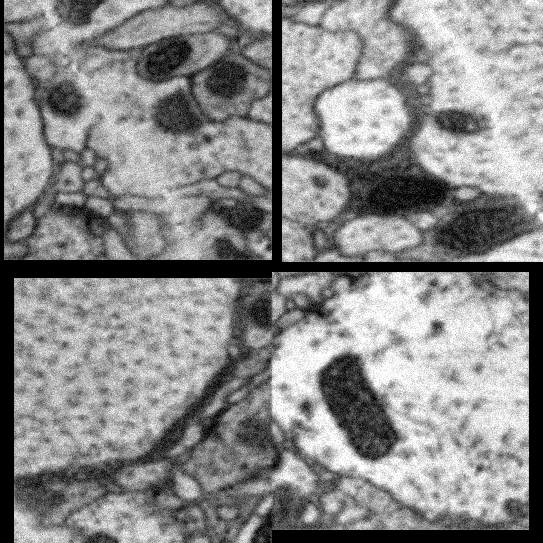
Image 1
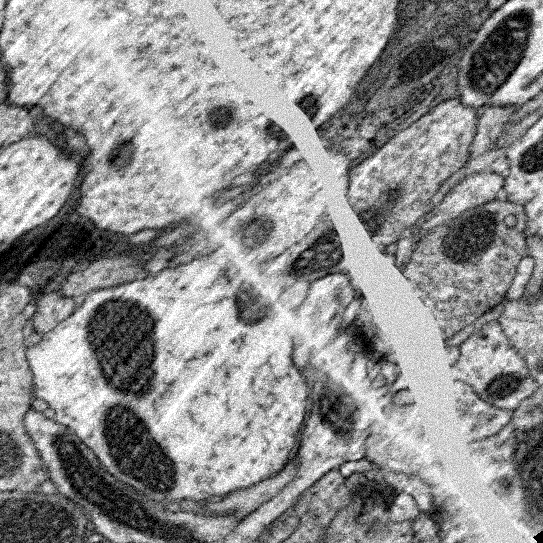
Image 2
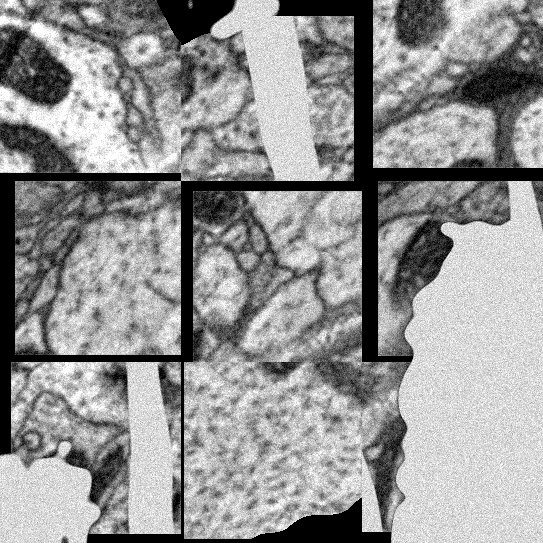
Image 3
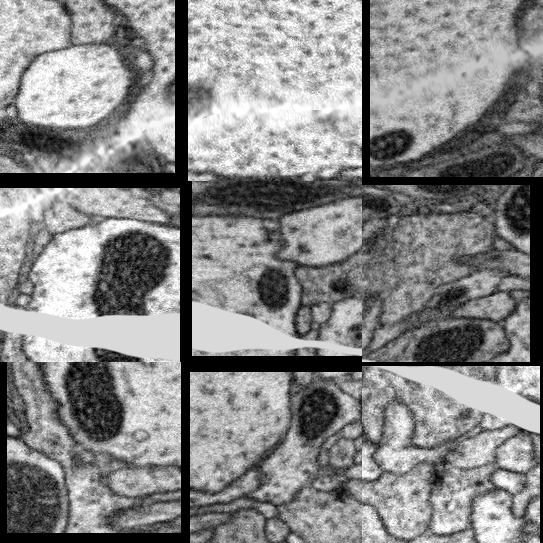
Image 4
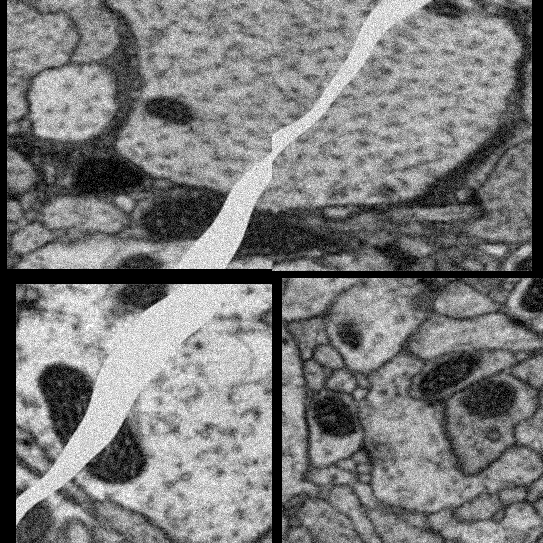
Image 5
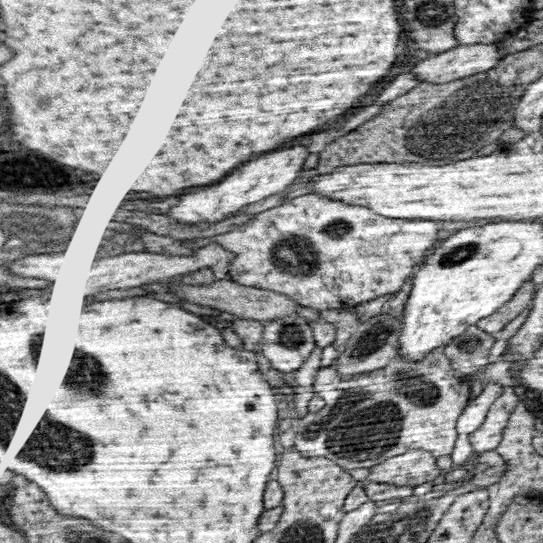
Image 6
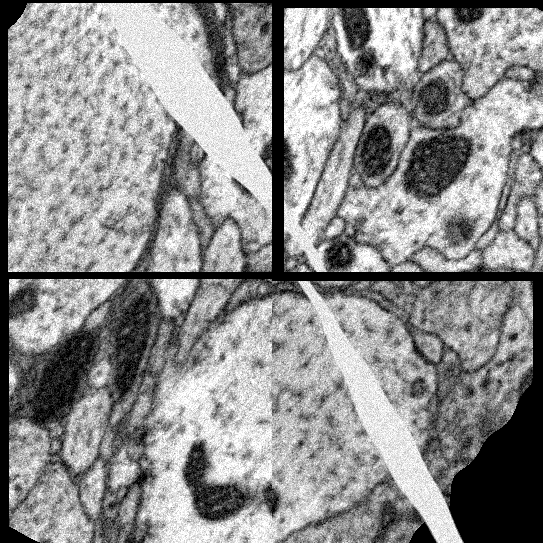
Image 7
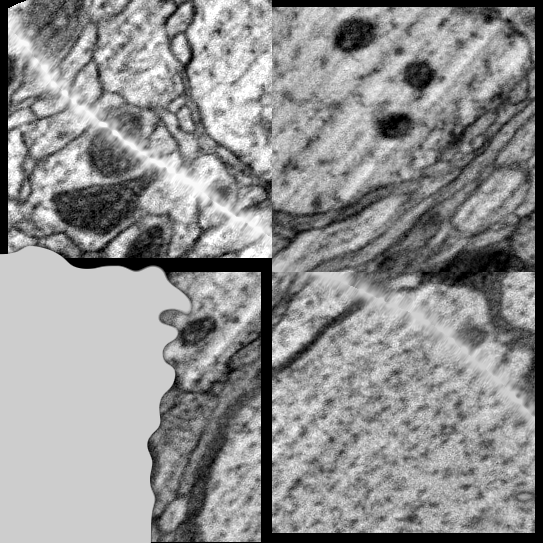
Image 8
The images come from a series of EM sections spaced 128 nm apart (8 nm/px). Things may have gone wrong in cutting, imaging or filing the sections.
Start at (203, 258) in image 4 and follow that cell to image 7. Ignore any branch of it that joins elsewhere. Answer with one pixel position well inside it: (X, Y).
(213, 433)

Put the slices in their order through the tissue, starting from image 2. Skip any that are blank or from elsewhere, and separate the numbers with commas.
2, 4, 3, 5, 1, 7, 8, 6

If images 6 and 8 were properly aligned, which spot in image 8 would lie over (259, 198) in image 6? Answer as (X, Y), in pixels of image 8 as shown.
(278, 329)

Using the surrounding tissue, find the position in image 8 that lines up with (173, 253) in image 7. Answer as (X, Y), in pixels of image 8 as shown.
(323, 291)

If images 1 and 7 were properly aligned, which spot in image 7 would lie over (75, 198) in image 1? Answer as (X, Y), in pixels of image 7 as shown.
(424, 295)

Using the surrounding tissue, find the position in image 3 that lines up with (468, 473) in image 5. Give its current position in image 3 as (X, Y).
(37, 400)

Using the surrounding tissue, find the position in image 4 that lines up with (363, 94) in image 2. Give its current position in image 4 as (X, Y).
(446, 159)

